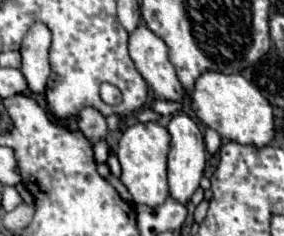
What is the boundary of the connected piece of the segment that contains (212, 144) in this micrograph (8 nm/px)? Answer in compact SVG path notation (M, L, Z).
M206 130L206 134L204 134L204 140L206 140L206 148L208 148L208 152L218 152L218 148L220 148L220 134L216 132L216 130Z

